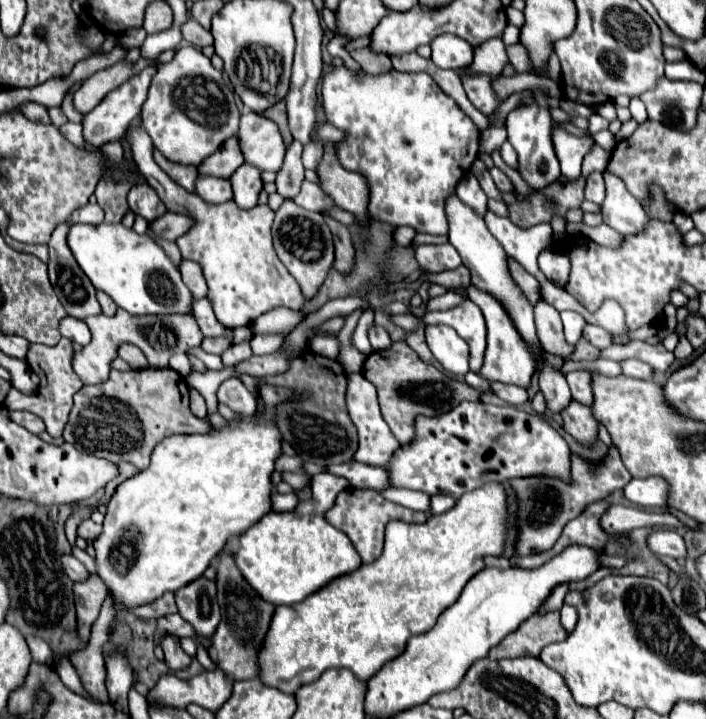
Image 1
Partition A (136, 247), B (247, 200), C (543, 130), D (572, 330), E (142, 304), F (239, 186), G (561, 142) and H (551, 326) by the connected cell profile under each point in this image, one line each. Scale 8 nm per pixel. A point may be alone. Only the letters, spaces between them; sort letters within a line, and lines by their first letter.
A E
B F
C
D
G
H

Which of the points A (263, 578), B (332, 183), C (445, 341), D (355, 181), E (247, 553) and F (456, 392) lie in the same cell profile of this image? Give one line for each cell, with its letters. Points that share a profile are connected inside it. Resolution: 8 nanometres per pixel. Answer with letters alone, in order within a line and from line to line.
A E
B D
C
F

